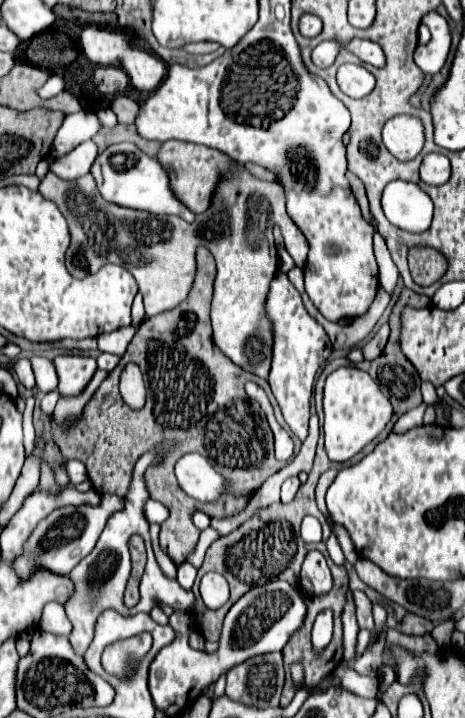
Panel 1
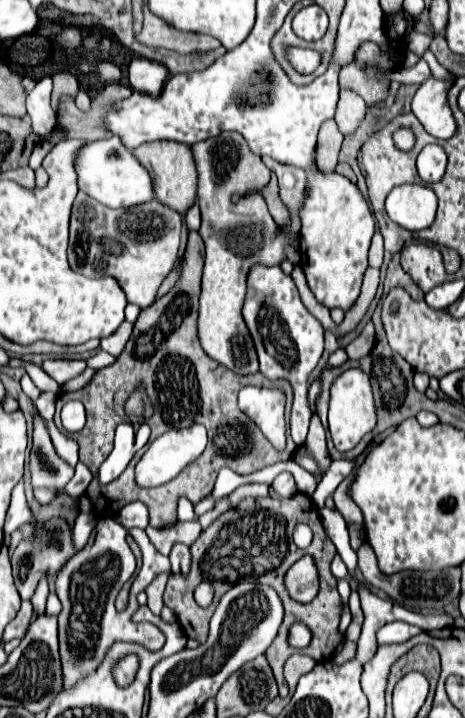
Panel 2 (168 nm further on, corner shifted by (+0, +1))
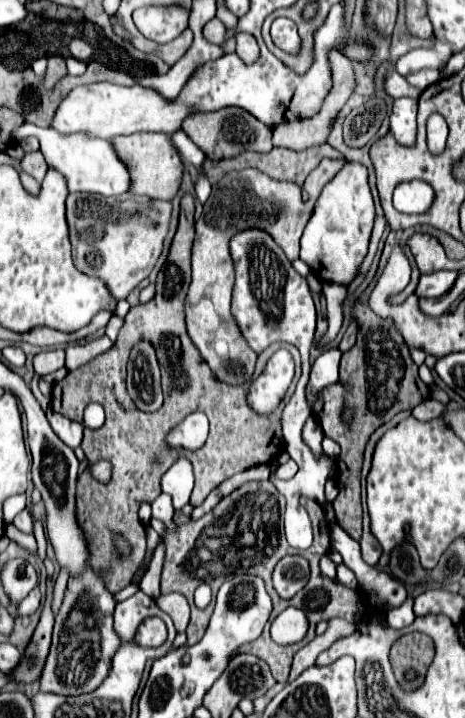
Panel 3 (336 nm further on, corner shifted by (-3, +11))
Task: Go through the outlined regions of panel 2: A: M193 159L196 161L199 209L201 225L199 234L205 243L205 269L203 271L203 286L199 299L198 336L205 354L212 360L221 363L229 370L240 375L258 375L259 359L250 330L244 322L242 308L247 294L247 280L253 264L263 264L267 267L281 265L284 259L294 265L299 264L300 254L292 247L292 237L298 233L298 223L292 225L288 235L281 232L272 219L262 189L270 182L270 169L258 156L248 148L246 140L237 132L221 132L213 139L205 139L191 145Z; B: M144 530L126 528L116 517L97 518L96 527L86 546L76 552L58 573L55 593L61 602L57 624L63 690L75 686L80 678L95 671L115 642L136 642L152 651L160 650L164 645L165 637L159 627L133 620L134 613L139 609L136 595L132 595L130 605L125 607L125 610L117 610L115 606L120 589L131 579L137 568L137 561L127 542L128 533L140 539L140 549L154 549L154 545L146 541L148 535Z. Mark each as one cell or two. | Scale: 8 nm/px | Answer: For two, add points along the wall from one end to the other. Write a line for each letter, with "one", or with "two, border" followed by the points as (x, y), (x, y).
A: one
B: one

